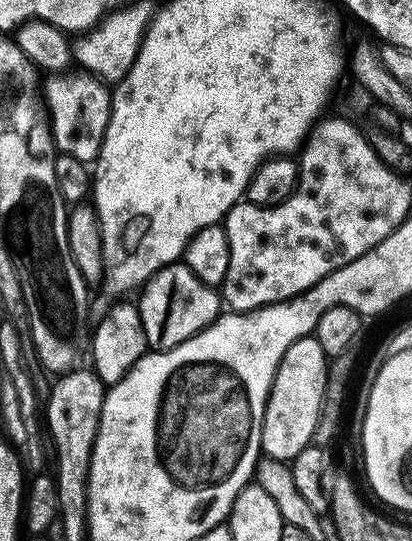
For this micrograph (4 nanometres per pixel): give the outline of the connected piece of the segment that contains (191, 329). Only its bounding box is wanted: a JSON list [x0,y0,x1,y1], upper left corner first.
[137,264,221,351]

